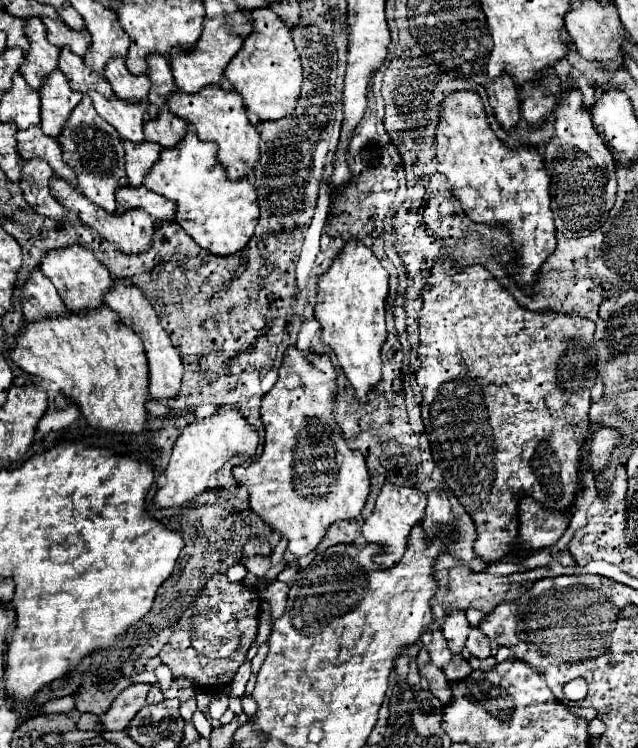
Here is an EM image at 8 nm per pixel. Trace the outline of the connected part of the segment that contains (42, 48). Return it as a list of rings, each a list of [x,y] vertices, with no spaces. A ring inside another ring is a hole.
[[[27,19],[25,21],[25,35],[29,39],[29,51],[25,53],[25,63],[21,65],[21,75],[25,81],[39,91],[43,77],[57,69],[59,61],[59,47],[53,47],[47,41],[47,31],[41,19]]]

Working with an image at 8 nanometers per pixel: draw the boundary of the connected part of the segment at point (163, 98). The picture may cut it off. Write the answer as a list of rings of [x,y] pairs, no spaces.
[[[149,55],[149,75],[151,79],[151,91],[147,95],[149,101],[149,111],[147,115],[153,119],[159,109],[167,103],[167,97],[175,89],[175,81],[171,75],[169,61],[163,55]]]

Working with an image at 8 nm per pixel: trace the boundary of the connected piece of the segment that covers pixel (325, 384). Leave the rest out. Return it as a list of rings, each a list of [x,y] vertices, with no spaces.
[[[287,347],[283,363],[279,367],[279,379],[273,389],[261,401],[261,419],[265,423],[265,447],[259,459],[247,465],[235,465],[233,477],[237,483],[249,489],[249,503],[255,515],[269,523],[275,531],[281,531],[289,539],[289,551],[293,555],[309,555],[325,537],[331,523],[341,519],[355,519],[369,495],[369,471],[361,451],[349,449],[341,427],[333,419],[333,405],[337,395],[337,375],[327,353],[299,351]]]

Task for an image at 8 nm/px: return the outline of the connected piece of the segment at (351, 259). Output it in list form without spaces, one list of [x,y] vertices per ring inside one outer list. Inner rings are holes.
[[[349,239],[337,253],[331,267],[319,277],[315,319],[321,323],[321,341],[329,345],[341,363],[343,373],[355,387],[357,399],[365,401],[369,389],[381,381],[379,351],[385,343],[385,297],[389,291],[389,275],[373,255],[357,239]]]

